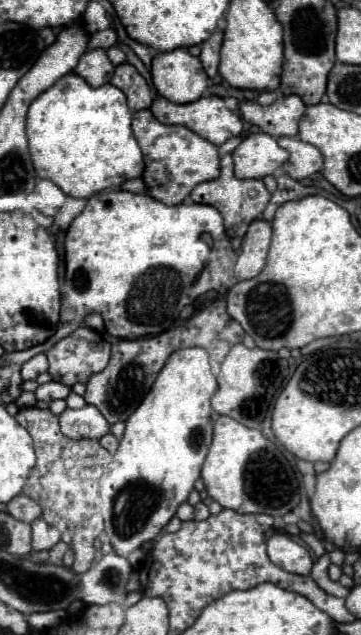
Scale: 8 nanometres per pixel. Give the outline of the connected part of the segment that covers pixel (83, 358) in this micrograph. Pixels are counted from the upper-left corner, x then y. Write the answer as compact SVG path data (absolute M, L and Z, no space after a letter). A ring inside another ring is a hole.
M79 327L71 335L55 343L45 355L49 359L49 375L53 377L53 381L73 387L75 383L87 383L91 375L103 371L103 367L109 361L109 353L111 353L111 343L101 333L89 327Z

